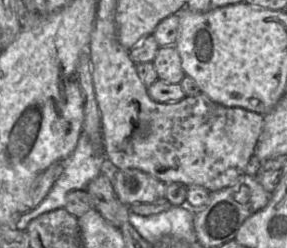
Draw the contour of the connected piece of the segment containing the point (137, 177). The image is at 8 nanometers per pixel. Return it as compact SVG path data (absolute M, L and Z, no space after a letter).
M113 169L112 184L121 203L151 203L166 199L166 184L141 170Z

